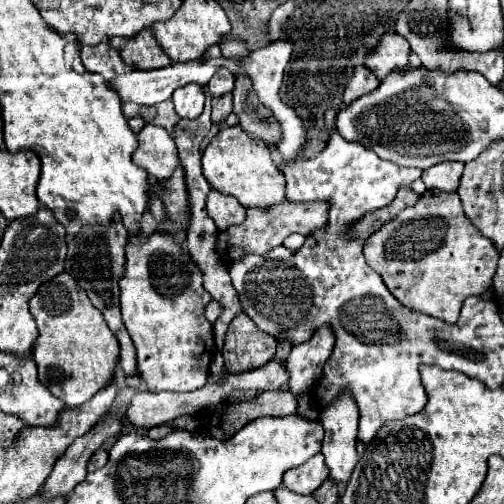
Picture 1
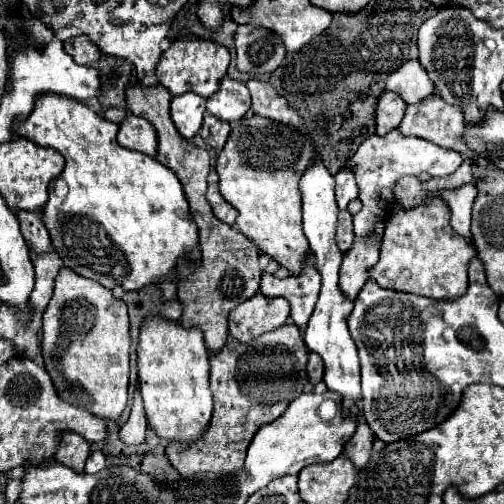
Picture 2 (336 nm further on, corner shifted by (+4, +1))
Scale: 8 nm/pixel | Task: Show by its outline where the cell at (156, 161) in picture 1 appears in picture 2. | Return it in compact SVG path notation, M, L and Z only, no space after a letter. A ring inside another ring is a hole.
M126 112L126 118L120 122L116 138L118 138L118 144L128 148L128 150L136 150L136 152L142 152L148 156L156 156L158 138L156 138L154 126L148 120L140 118L132 112Z

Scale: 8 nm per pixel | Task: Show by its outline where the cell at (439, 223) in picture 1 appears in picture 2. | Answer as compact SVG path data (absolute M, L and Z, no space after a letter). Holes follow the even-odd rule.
M442 200L428 206L416 206L396 212L384 230L382 252L370 278L382 288L412 292L436 300L458 298L468 290L468 262L474 258L474 246L458 236L450 226L450 208Z

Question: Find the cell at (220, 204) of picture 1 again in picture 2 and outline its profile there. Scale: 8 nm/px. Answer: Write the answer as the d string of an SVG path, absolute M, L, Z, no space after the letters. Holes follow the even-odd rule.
M216 184L208 186L206 198L208 198L208 202L210 202L210 206L212 206L212 212L214 212L214 216L216 216L218 220L222 220L222 222L226 222L226 224L234 224L238 212L222 198L222 194L220 194L220 190L218 190Z

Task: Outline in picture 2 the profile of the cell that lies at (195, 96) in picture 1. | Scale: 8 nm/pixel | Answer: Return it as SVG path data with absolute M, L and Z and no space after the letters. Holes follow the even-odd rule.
M180 94L172 98L172 120L178 128L178 132L186 138L192 140L200 126L202 126L202 116L206 110L206 100L200 98L198 94Z

